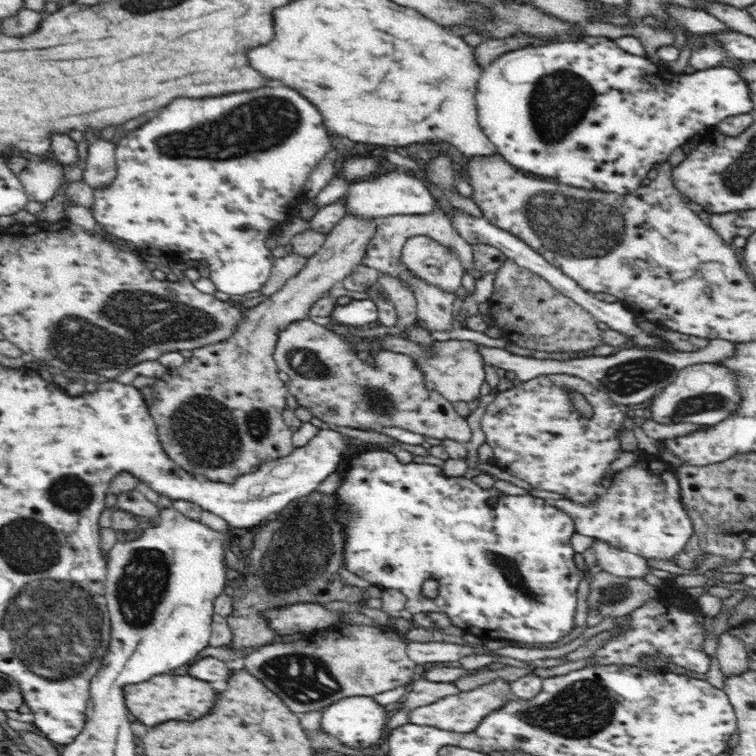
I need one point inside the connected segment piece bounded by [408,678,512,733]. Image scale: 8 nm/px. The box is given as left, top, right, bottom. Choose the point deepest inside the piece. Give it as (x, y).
(460, 713)

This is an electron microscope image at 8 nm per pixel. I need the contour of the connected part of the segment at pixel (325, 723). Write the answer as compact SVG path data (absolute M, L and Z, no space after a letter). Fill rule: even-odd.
M347 696L329 704L320 718L320 726L328 736L335 736L348 748L376 746L390 714L371 696Z

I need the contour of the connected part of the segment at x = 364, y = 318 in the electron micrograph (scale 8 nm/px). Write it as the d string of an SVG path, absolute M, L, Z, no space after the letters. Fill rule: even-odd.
M352 299L346 305L336 304L330 317L331 322L339 329L356 326L365 328L369 322L378 320L378 311L373 300Z

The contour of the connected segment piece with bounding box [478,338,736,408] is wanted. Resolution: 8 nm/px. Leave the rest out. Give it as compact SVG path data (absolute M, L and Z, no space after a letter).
M714 338L709 340L709 344L702 349L693 352L669 351L667 349L648 349L631 347L621 349L611 355L575 358L568 360L538 359L534 357L521 356L510 353L510 351L501 348L478 346L478 351L484 357L484 362L488 365L494 365L504 370L515 372L516 382L528 382L537 376L569 374L582 377L594 388L610 396L611 400L618 403L621 407L629 404L640 404L652 400L664 388L676 380L678 372L691 364L700 363L718 363L720 360L732 358L736 347L729 340Z

